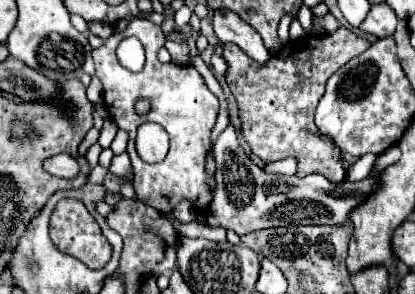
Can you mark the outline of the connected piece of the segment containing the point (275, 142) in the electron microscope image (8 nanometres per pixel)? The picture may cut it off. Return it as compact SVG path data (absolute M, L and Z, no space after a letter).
M340 27L332 35L290 41L268 63L258 65L238 45L226 43L226 83L238 101L242 135L252 153L264 163L294 157L298 161L298 177L320 173L334 185L342 183L346 179L346 169L340 149L334 145L334 141L330 141L330 137L318 133L314 125L314 109L324 93L328 77L352 57L364 53L368 47L370 41L366 37Z

